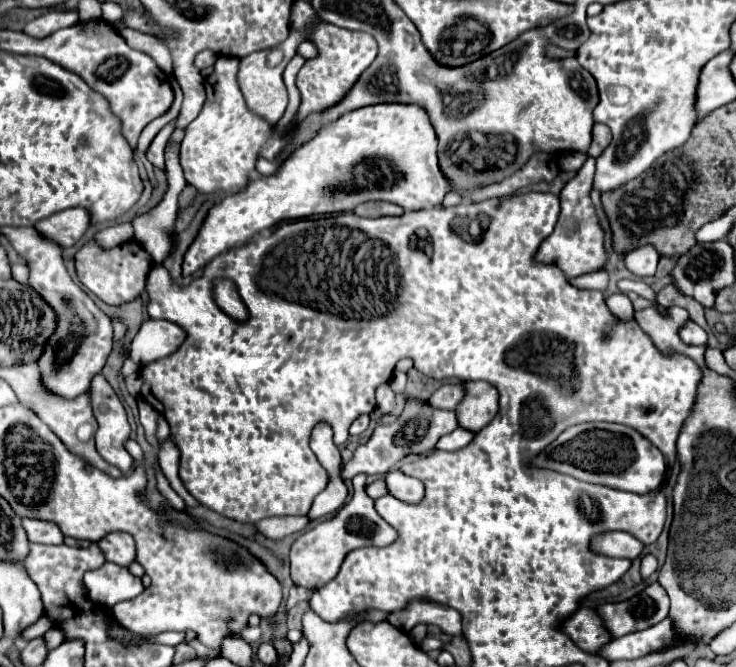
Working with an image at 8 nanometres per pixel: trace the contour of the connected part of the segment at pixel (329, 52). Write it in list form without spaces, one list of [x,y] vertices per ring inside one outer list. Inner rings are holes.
[[[330,25],[316,27],[314,41],[316,41],[320,55],[316,59],[308,59],[296,75],[296,87],[302,95],[302,103],[295,117],[298,121],[304,120],[304,117],[312,111],[331,107],[331,102],[343,99],[362,75],[362,71],[374,61],[374,53],[378,51],[374,37],[370,37],[368,33],[346,31],[346,29],[338,29]]]

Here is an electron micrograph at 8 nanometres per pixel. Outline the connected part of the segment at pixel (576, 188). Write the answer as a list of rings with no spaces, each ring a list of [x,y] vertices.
[[[588,157],[588,161],[582,165],[578,175],[566,183],[566,187],[560,193],[560,219],[556,223],[554,233],[540,245],[538,249],[538,261],[548,265],[558,265],[564,275],[578,277],[582,273],[594,273],[602,271],[608,261],[608,253],[604,247],[604,229],[600,225],[600,219],[596,215],[596,209],[590,201],[590,189],[592,189],[592,177],[594,177],[594,159]]]

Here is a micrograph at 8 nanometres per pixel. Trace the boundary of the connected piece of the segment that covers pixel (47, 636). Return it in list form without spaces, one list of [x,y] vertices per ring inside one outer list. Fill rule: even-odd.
[[[53,628],[44,634],[42,639],[44,639],[44,643],[46,643],[48,650],[52,650],[63,643],[64,634],[60,629]]]

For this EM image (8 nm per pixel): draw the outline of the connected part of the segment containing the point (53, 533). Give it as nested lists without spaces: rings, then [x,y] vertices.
[[[22,519],[22,525],[28,533],[28,539],[32,543],[48,543],[48,545],[60,545],[64,535],[58,529],[56,523],[44,521],[44,519]]]

